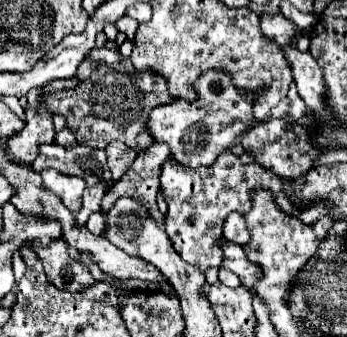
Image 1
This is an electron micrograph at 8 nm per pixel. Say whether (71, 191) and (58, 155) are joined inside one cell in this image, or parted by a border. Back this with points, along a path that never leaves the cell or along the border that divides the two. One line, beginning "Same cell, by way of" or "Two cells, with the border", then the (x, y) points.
Two cells, with the border (41, 173), (43, 173), (44, 170), (49, 169), (58, 170), (58, 172), (61, 172), (62, 174), (83, 178), (84, 182), (87, 184), (87, 187)

